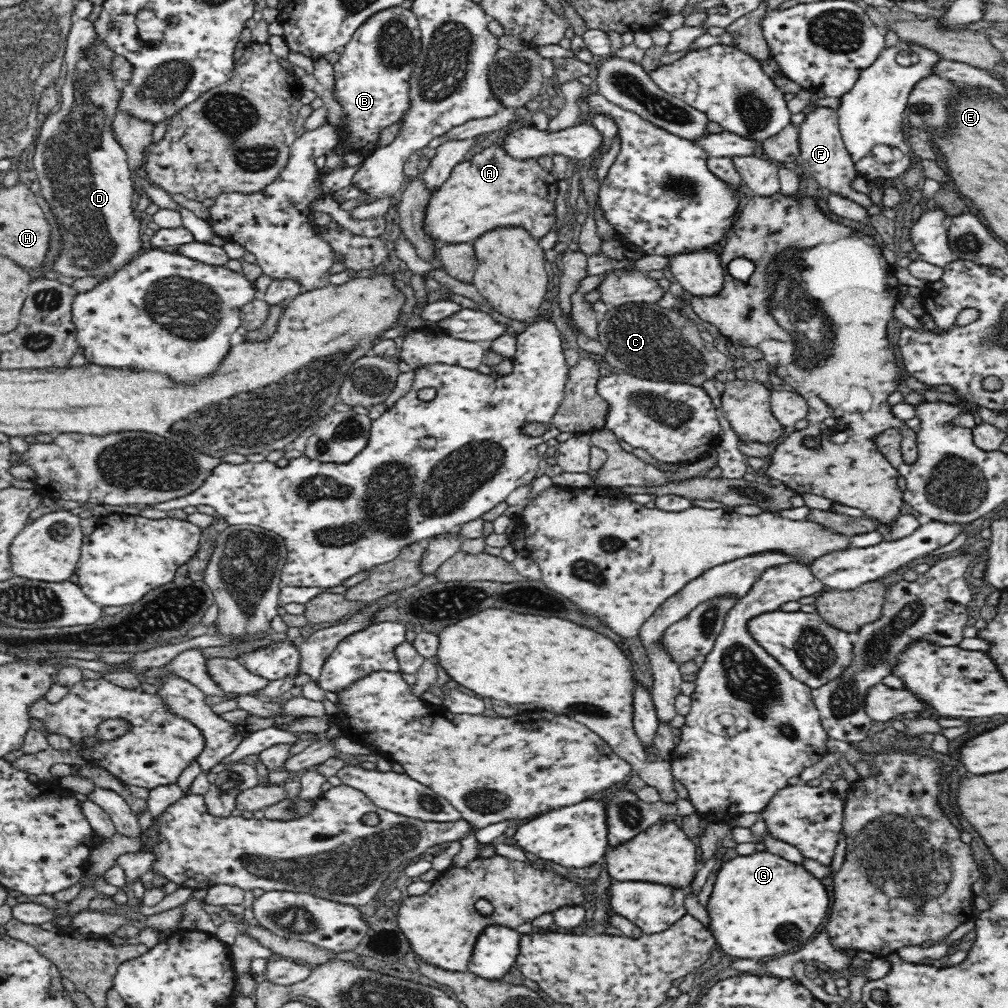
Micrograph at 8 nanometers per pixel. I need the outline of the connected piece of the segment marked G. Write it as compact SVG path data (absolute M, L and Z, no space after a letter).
M767 850L725 860L717 872L706 912L710 918L708 930L724 954L760 962L776 958L776 954L779 956L782 952L796 952L810 940L810 936L818 930L818 924L826 916L830 902L820 880L810 876L799 864L796 866Z

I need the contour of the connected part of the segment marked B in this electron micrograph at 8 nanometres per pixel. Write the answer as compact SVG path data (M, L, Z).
M397 7L380 12L368 18L352 36L352 40L344 47L340 59L333 64L334 83L331 89L332 98L340 104L342 116L338 124L334 125L338 135L338 146L343 146L347 151L343 155L366 154L382 149L380 136L392 124L402 121L404 114L410 110L410 76L416 64L416 58L421 52L421 30L419 20L411 10Z

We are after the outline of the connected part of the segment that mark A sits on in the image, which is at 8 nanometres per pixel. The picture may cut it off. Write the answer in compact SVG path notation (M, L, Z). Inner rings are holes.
M492 145L475 154L470 160L457 164L450 176L431 192L428 204L424 207L422 229L434 243L442 246L472 244L484 232L500 226L522 226L533 238L540 240L554 228L558 218L555 208L556 182L550 172L544 171L536 160L518 162L506 156L499 145Z

